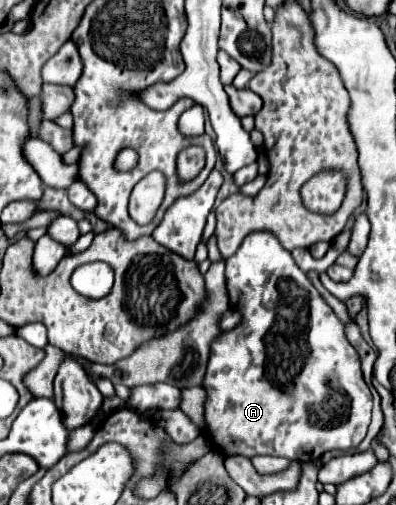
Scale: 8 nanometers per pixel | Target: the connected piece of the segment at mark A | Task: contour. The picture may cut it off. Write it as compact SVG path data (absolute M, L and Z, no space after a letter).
M261 231L251 233L241 243L239 251L225 261L225 277L227 277L227 291L229 291L229 307L235 309L241 315L241 321L235 329L223 331L221 337L215 337L213 339L215 343L211 343L211 355L209 355L207 371L205 371L205 377L203 377L203 389L207 393L207 399L205 399L205 405L203 405L205 407L205 427L207 429L201 431L201 435L207 437L211 447L215 447L215 451L219 451L223 457L231 457L231 455L243 455L243 457L273 455L273 457L297 459L297 461L305 463L305 461L317 461L325 451L331 451L331 449L341 449L341 451L355 449L363 441L363 437L367 433L367 427L369 427L369 421L371 421L371 391L363 381L359 355L345 337L345 325L337 319L333 309L323 301L323 297L313 287L309 277L295 265L291 253L281 247L277 237L273 237L269 233L261 233Z

